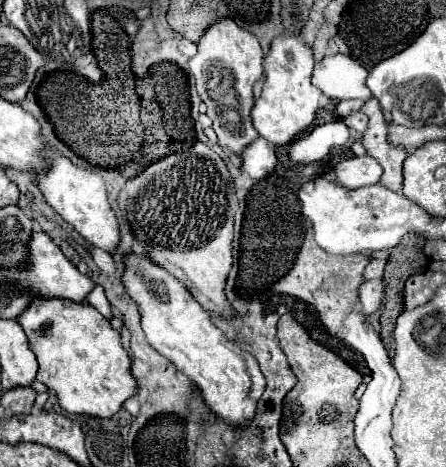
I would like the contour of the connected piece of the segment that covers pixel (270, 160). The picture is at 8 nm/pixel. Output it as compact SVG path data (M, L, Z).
M257 137L241 153L241 171L247 173L249 177L253 177L255 181L269 175L275 169L275 165L277 165L275 151L263 137Z

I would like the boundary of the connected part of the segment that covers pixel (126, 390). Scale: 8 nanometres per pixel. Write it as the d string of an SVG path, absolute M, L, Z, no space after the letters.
M39 299L29 305L25 313L17 317L25 335L29 337L29 347L37 355L39 373L37 379L53 389L61 409L77 415L93 415L101 419L113 417L123 403L137 393L137 381L131 377L131 361L121 345L121 335L111 327L111 323L89 303L73 303L69 299Z

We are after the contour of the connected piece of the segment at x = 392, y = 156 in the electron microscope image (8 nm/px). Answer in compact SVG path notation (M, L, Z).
M369 99L365 103L365 107L361 109L365 111L365 115L369 115L369 127L363 133L363 147L367 149L367 153L381 163L383 167L383 175L381 175L381 185L385 185L391 191L401 191L401 183L403 183L403 161L407 157L407 151L403 147L391 145L389 143L389 123L383 117L383 111L377 103L377 99Z

